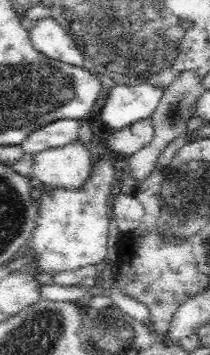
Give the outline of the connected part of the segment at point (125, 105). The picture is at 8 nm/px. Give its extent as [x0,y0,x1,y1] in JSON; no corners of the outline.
[99,82,164,129]

